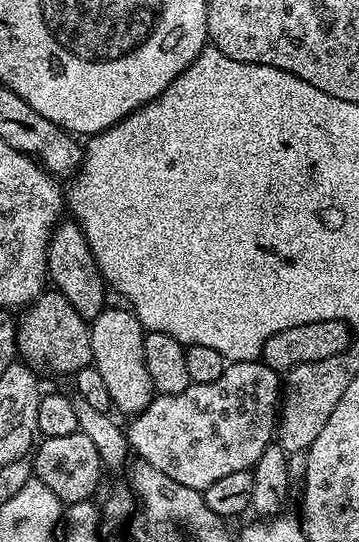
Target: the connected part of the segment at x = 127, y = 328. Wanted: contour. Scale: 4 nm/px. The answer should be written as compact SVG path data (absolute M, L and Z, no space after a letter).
M106 308L98 317L91 319L90 344L92 345L92 365L98 376L102 376L106 389L110 392L113 407L125 416L140 414L152 403L154 387L150 372L146 368L144 355L145 328L131 309L112 310Z

